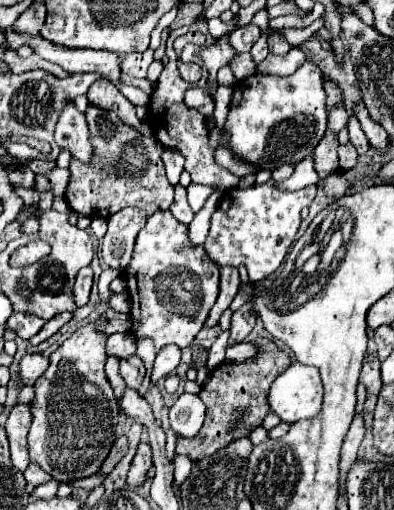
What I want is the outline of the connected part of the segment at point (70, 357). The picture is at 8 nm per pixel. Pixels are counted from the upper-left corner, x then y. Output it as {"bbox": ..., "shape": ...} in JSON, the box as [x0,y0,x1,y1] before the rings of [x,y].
{"bbox":[28,324,118,482],"shape":[[[94,324],[78,328],[52,356],[48,370],[36,380],[36,398],[32,402],[32,426],[28,434],[30,460],[38,464],[58,482],[72,482],[78,478],[92,476],[100,470],[102,460],[112,448],[114,430],[118,424],[116,396],[104,374],[106,364],[106,338],[94,330]]]}

